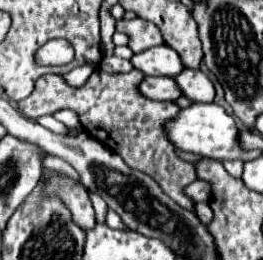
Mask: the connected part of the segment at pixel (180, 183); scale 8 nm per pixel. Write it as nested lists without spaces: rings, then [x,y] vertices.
[[[96,70],[84,86],[70,88],[62,82],[62,76],[46,74],[38,78],[34,92],[28,98],[20,100],[18,106],[26,118],[54,114],[62,108],[74,110],[78,114],[82,128],[88,134],[92,134],[92,138],[100,140],[102,144],[106,144],[106,148],[120,154],[130,168],[152,176],[160,184],[160,188],[180,206],[194,210],[196,204],[192,198],[184,194],[184,188],[198,178],[196,166],[182,160],[174,152],[172,144],[166,140],[162,130],[162,124],[170,120],[172,114],[178,114],[180,108],[174,102],[154,102],[144,98],[138,92],[138,84],[142,78],[144,74],[138,70],[132,70],[128,74],[106,74],[102,70]]]

